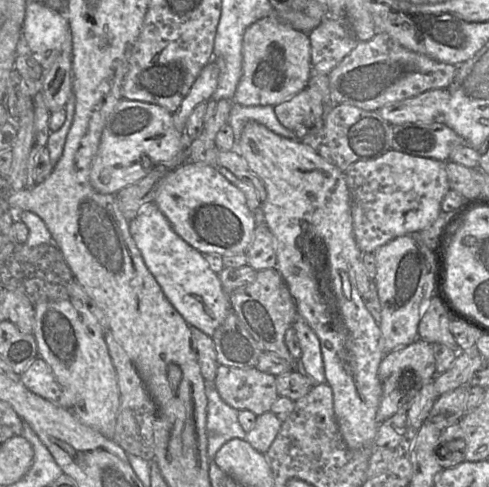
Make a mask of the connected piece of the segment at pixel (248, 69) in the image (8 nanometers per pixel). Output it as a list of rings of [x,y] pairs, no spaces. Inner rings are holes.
[[[277,16],[251,24],[242,43],[242,77],[232,99],[243,106],[276,106],[303,91],[313,73],[308,33],[298,31]]]

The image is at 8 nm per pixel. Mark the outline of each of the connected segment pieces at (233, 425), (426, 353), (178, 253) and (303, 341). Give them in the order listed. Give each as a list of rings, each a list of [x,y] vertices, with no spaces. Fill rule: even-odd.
[[[205,381],[207,396],[207,428],[213,437],[208,437],[208,458],[214,460],[216,453],[232,439],[246,439],[246,432],[238,421],[239,410],[225,403],[211,382]]]
[[[416,339],[411,344],[395,349],[385,354],[378,369],[378,377],[381,383],[381,398],[376,421],[378,424],[396,414],[399,410],[408,408],[419,391],[429,384],[437,375],[435,358],[432,345],[422,339]]]
[[[154,202],[141,206],[137,216],[129,223],[129,231],[147,268],[173,307],[190,327],[213,336],[231,307],[219,276],[211,270],[205,255],[175,233]]]
[[[300,315],[292,323],[301,348],[301,371],[314,383],[326,383],[319,339]]]

